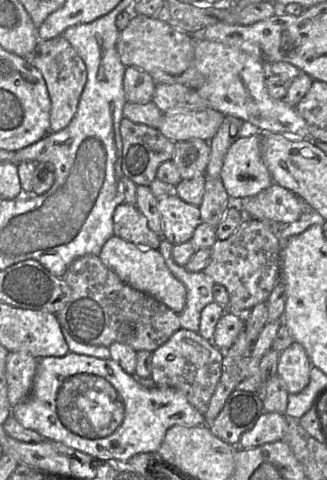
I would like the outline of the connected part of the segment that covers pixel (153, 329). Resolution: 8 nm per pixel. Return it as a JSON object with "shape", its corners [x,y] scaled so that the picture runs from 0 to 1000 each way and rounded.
{"shape":[[[257,531],[232,538],[190,579],[220,610],[202,635],[168,656],[187,683],[248,717],[333,723],[343,715],[361,713],[398,721],[419,733],[434,729],[468,733],[554,683],[544,654],[471,619],[370,585],[309,546],[303,533]]]}

